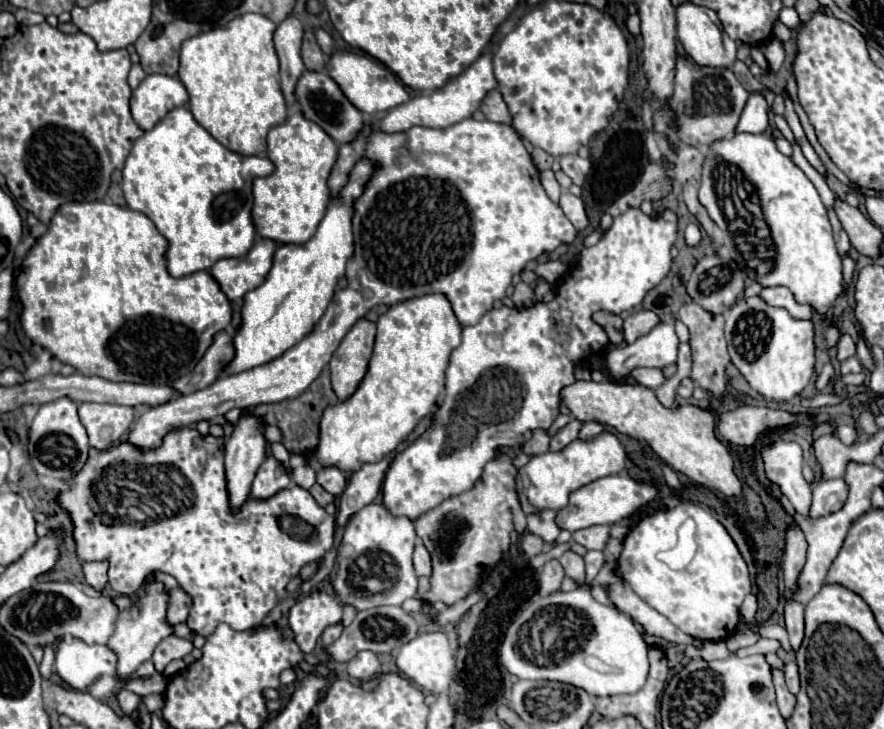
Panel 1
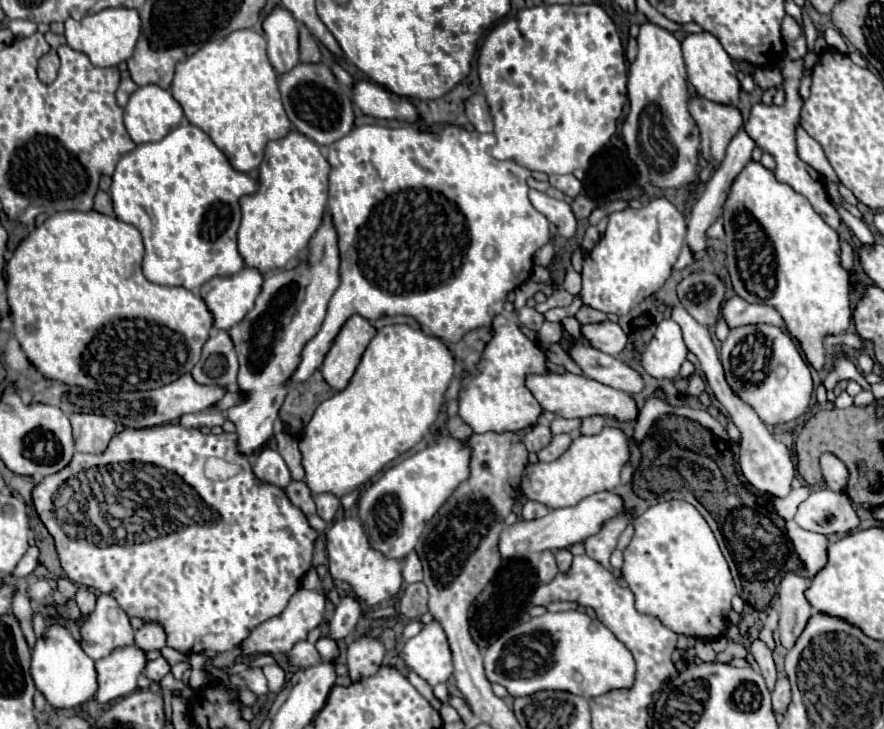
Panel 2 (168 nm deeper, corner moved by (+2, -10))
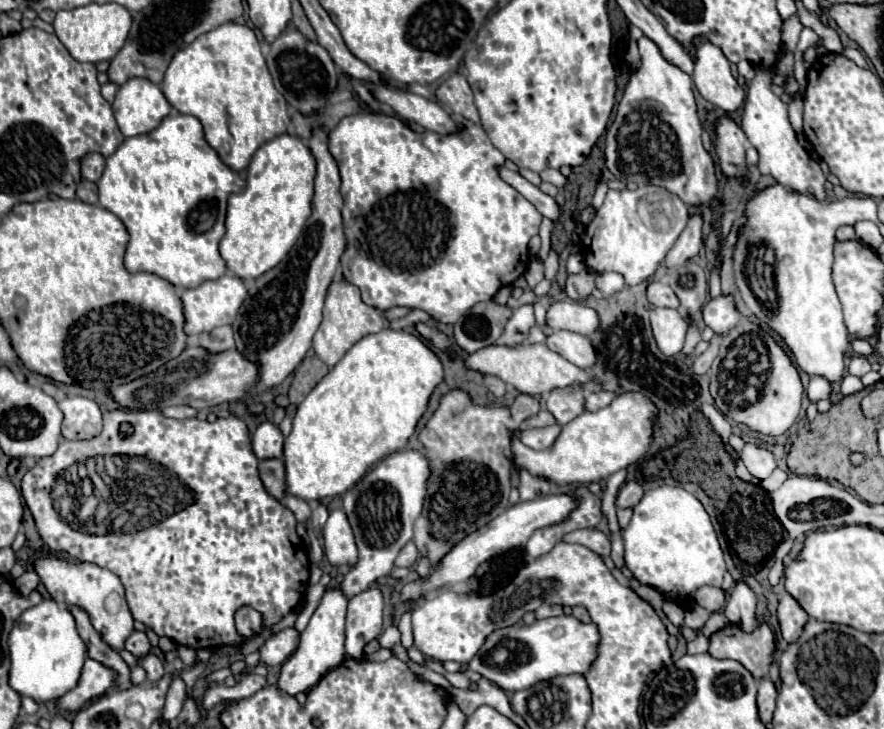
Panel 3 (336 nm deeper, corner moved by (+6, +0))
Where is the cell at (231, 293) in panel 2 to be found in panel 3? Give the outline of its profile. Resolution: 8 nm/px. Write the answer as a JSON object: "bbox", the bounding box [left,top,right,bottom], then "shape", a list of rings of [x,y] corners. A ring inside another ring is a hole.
{"bbox":[179,273,247,337],"shape":[[[227,273],[227,275],[219,277],[219,279],[203,281],[195,289],[183,289],[183,291],[179,291],[179,297],[181,297],[183,307],[185,307],[185,319],[187,319],[185,331],[187,331],[189,337],[195,337],[195,335],[203,333],[203,331],[211,331],[215,327],[233,323],[235,311],[241,307],[241,303],[247,297],[247,287],[245,287],[245,281],[241,277]]]}

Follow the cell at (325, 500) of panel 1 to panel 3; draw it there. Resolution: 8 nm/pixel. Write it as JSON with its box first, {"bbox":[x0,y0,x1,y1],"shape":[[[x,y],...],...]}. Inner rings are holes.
{"bbox":[259,459,287,499],"shape":[[[265,459],[259,463],[259,475],[263,479],[263,485],[271,495],[277,499],[287,495],[287,483],[285,483],[285,463],[283,459]]]}

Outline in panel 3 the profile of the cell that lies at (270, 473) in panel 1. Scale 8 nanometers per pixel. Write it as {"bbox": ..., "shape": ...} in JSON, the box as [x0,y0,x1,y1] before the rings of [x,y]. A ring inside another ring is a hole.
{"bbox":[253,421,283,459],"shape":[[[265,421],[253,435],[253,451],[257,459],[281,459],[283,457],[283,435],[277,425]]]}

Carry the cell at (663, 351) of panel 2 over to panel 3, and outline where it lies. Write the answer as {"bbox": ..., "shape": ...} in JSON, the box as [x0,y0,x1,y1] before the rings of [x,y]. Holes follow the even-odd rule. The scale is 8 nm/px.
{"bbox":[651,309,687,357],"shape":[[[653,309],[651,311],[651,327],[653,327],[655,343],[663,355],[671,357],[683,349],[687,323],[683,323],[683,317],[679,311]]]}

